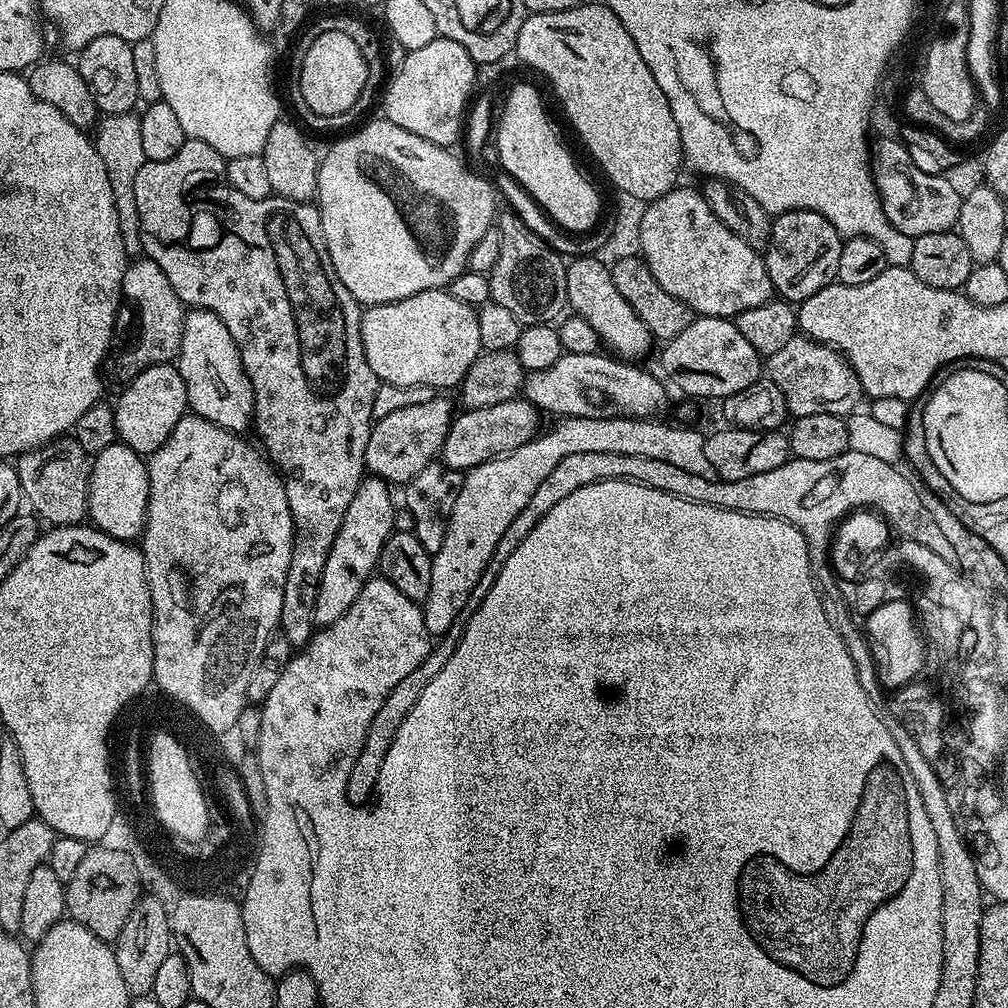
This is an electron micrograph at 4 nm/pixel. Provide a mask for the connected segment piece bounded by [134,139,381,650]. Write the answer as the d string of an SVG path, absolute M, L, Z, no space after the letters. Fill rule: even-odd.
M185 139L182 150L174 154L174 158L165 160L146 160L134 181L135 205L138 206L138 218L141 222L141 240L143 255L147 259L158 262L162 274L170 278L170 286L174 286L174 294L178 294L181 304L192 308L208 308L222 322L226 322L226 330L230 330L230 338L240 351L242 366L252 383L254 390L254 410L252 422L254 432L260 435L259 443L269 460L272 461L286 486L286 502L290 502L292 511L292 527L294 539L290 554L290 570L286 570L286 586L284 587L284 605L280 615L279 635L285 636L292 643L293 649L299 650L312 639L318 625L314 618L314 606L318 602L318 586L322 582L322 570L326 570L326 558L330 554L330 546L342 526L342 518L346 510L350 510L350 502L354 502L354 494L361 480L365 479L364 455L366 442L370 442L370 430L374 423L374 394L381 381L377 380L374 370L370 370L370 362L366 362L366 354L362 350L362 334L360 318L362 308L352 297L350 290L342 286L338 274L334 274L334 266L330 262L330 254L326 250L326 242L322 234L320 210L312 202L294 202L278 195L270 195L261 200L246 198L234 186L228 184L228 170L225 157L214 150L214 146L206 146L206 142Z

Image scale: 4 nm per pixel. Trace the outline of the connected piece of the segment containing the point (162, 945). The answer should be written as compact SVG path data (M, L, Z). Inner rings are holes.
M151 894L141 895L134 906L122 934L114 941L114 951L118 970L122 970L122 982L126 982L129 997L144 998L151 993L154 978L158 975L162 962L174 951L170 912L166 905Z

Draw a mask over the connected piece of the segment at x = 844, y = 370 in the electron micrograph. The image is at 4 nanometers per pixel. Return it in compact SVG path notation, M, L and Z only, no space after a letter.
M798 334L767 357L766 376L782 390L786 406L793 417L806 414L834 414L847 417L861 407L860 383L848 361L834 348L817 344L810 337Z

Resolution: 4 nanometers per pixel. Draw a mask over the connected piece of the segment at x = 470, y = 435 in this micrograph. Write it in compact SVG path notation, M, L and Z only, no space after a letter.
M523 398L498 402L498 406L469 408L461 413L461 416L459 413L453 419L439 455L439 459L447 468L457 470L477 468L495 460L497 456L518 450L522 445L529 444L542 428L540 409Z

